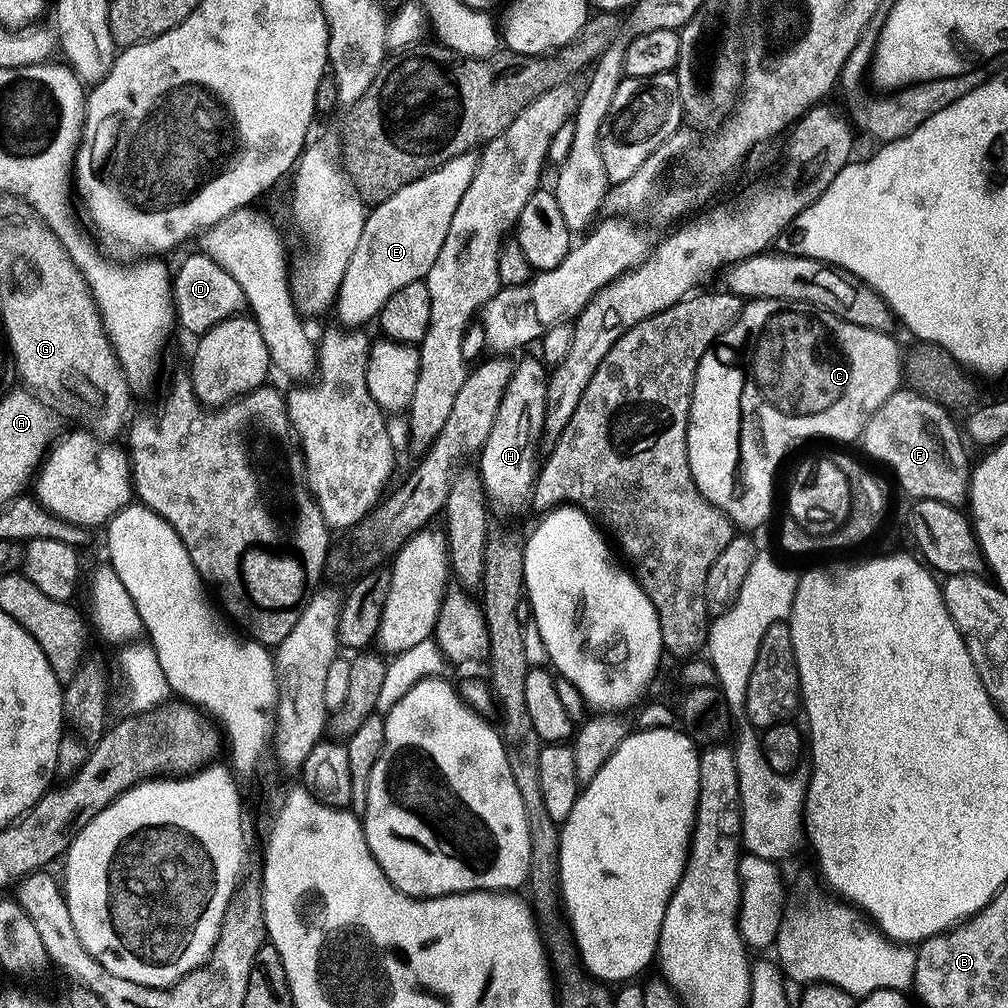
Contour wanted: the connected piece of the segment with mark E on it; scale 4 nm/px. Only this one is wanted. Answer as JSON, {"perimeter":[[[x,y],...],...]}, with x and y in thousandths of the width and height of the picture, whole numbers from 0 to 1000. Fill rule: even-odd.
{"perimeter":[[[471,150],[451,154],[431,170],[404,182],[362,213],[359,233],[340,273],[331,303],[331,311],[333,310],[336,316],[334,318],[340,324],[355,325],[368,316],[370,318],[376,313],[378,305],[382,303],[383,297],[391,292],[391,288],[398,287],[406,280],[421,278],[425,274],[427,265],[431,264],[431,259],[438,246],[438,240],[441,239],[450,210],[466,181],[469,180],[474,159],[475,154]]]}

